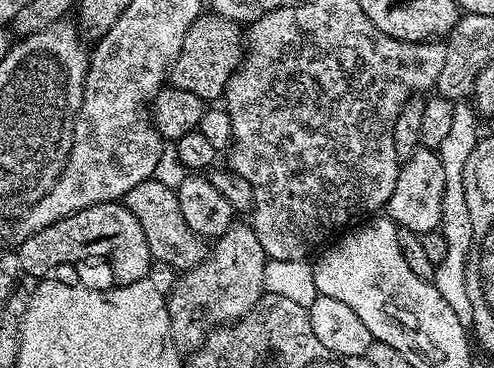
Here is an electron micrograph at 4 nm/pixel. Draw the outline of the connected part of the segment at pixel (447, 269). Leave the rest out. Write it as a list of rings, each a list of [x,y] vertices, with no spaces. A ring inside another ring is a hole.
[[[464,101],[457,102],[453,106],[453,111],[454,121],[451,123],[450,134],[446,136],[446,141],[442,141],[442,145],[438,148],[438,154],[442,161],[442,173],[444,174],[442,217],[438,230],[444,236],[448,248],[443,261],[436,264],[434,284],[445,303],[450,305],[450,308],[464,325],[468,325],[473,322],[473,317],[466,293],[464,269],[468,266],[468,251],[472,248],[472,222],[470,221],[470,209],[466,209],[466,189],[462,181],[462,173],[466,169],[466,161],[470,157],[470,153],[476,148],[478,142],[478,134],[476,135],[476,119],[478,120],[478,117],[473,108]]]

